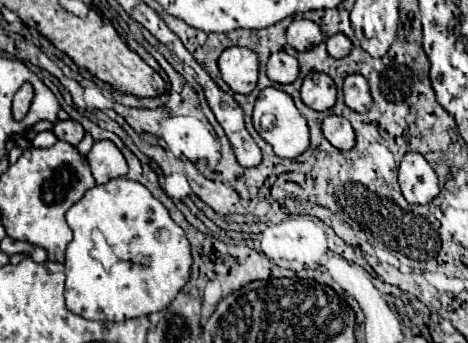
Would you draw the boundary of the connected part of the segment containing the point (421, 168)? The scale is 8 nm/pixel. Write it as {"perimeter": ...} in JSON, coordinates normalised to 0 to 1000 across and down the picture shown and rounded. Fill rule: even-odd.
{"perimeter":[[[870,446],[853,481],[853,539],[874,592],[921,592],[938,569],[938,528],[925,487],[900,446]]]}

